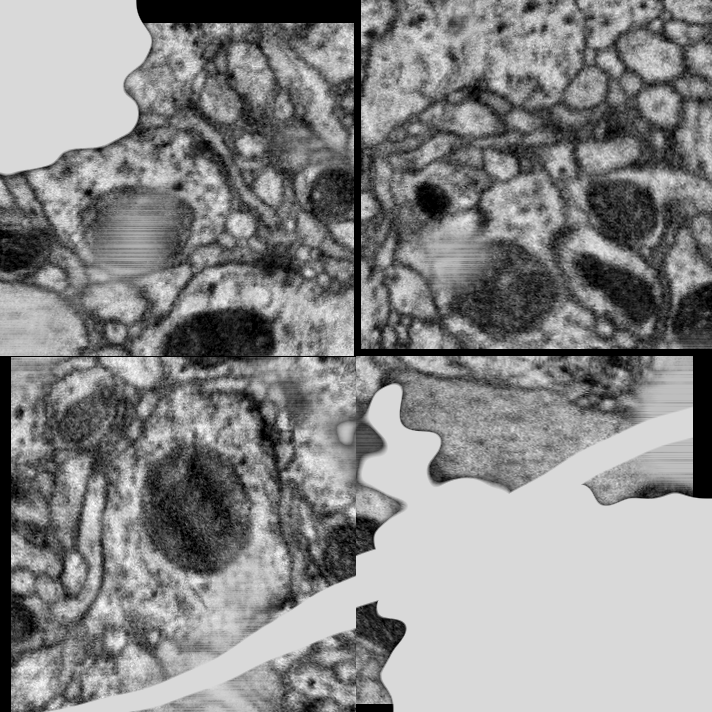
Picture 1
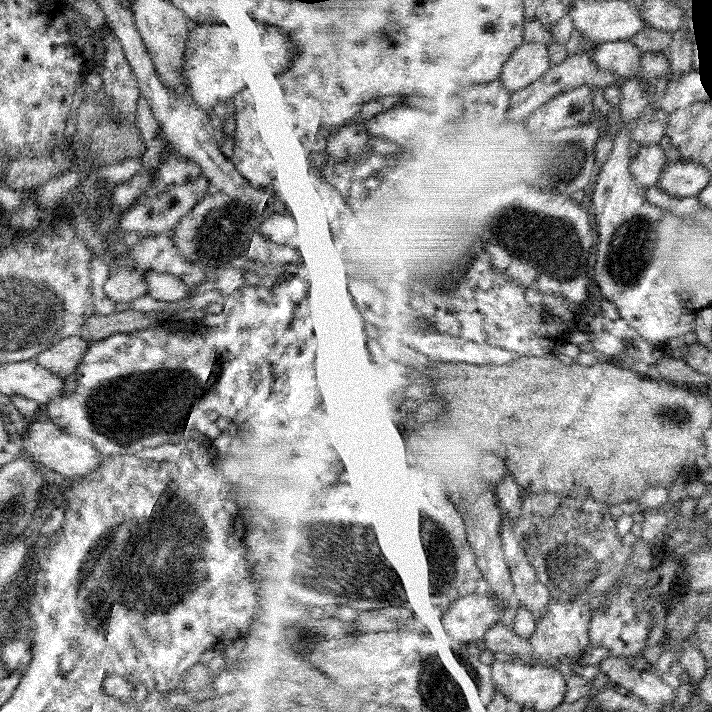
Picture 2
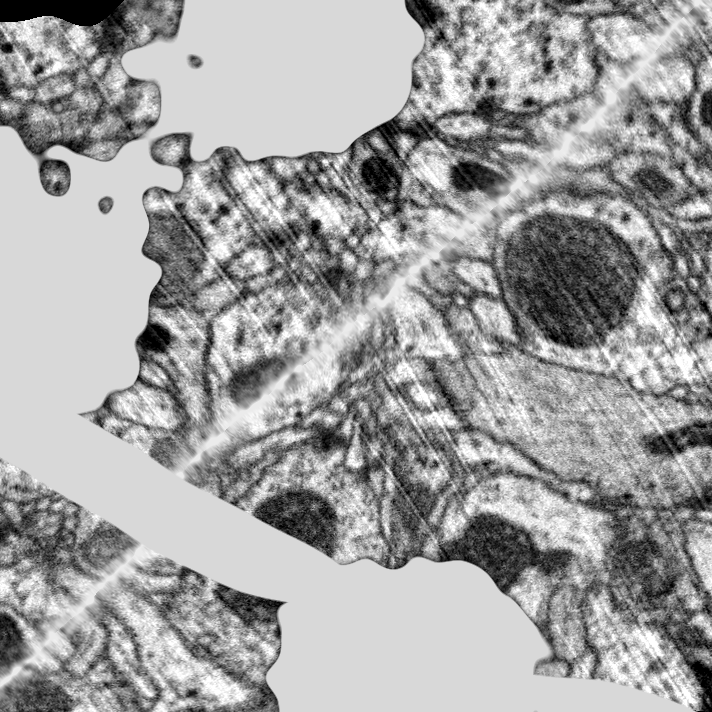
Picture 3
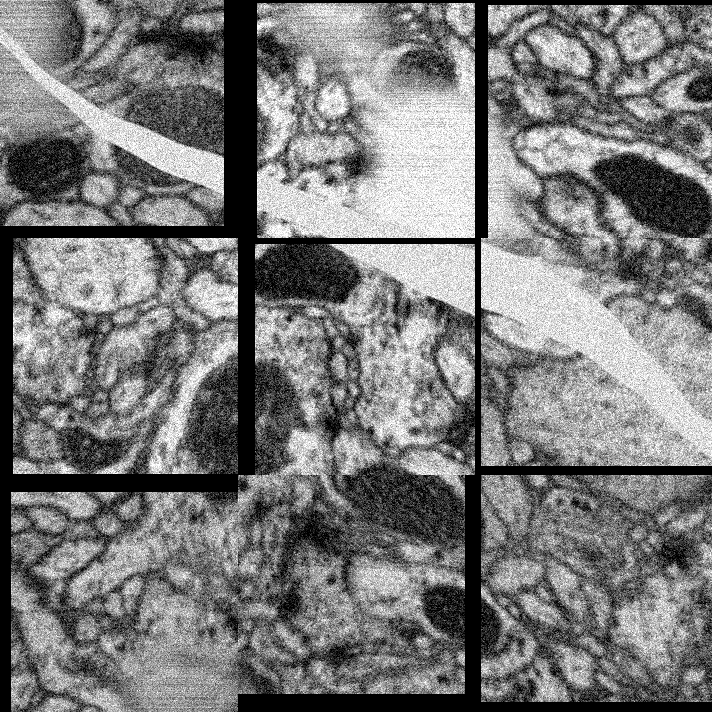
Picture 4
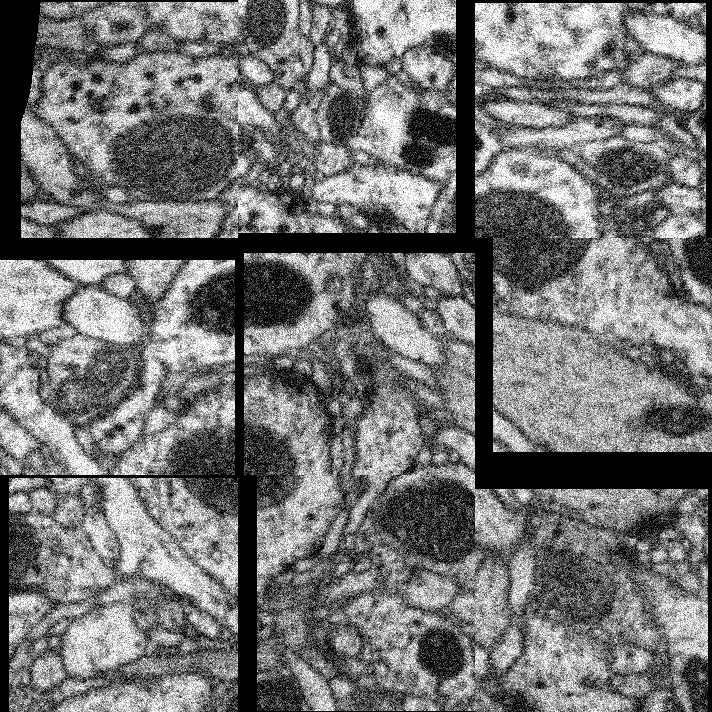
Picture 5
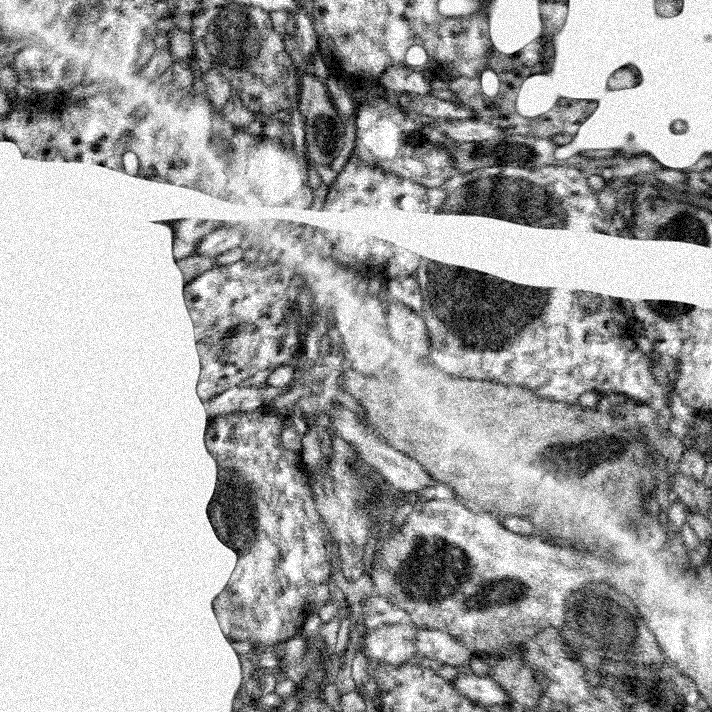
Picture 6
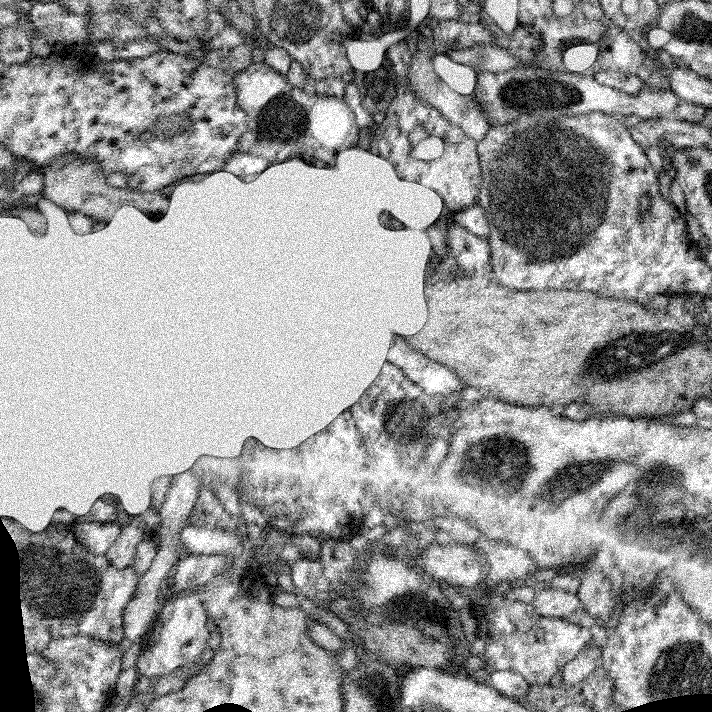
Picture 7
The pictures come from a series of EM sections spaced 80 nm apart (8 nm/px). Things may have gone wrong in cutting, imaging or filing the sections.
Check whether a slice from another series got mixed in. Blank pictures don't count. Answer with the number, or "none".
none

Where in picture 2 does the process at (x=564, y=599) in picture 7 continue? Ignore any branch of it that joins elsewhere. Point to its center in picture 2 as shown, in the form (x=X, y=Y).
(x=540, y=689)

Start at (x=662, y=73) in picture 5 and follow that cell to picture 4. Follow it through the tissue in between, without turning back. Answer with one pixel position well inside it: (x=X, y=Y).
(x=641, y=37)

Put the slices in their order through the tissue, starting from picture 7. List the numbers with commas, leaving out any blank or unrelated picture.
7, 6, 3, 5, 1, 2, 4

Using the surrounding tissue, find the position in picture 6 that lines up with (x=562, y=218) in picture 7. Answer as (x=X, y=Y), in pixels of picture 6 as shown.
(x=495, y=306)

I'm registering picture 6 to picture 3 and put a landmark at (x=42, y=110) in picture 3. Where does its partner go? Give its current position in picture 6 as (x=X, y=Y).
(x=49, y=56)

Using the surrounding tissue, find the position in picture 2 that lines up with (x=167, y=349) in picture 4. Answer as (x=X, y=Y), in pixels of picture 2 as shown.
(x=39, y=508)

